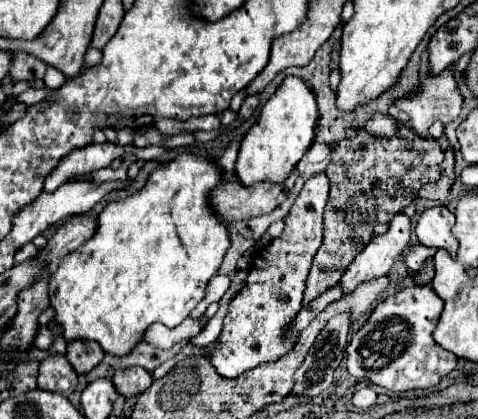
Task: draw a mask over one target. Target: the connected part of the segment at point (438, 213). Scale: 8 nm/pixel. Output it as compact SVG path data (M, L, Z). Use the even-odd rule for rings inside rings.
M445 206L429 208L421 214L415 226L417 240L427 248L435 248L435 250L443 248L453 256L459 248L459 242L451 234L453 224L455 224L455 216Z

